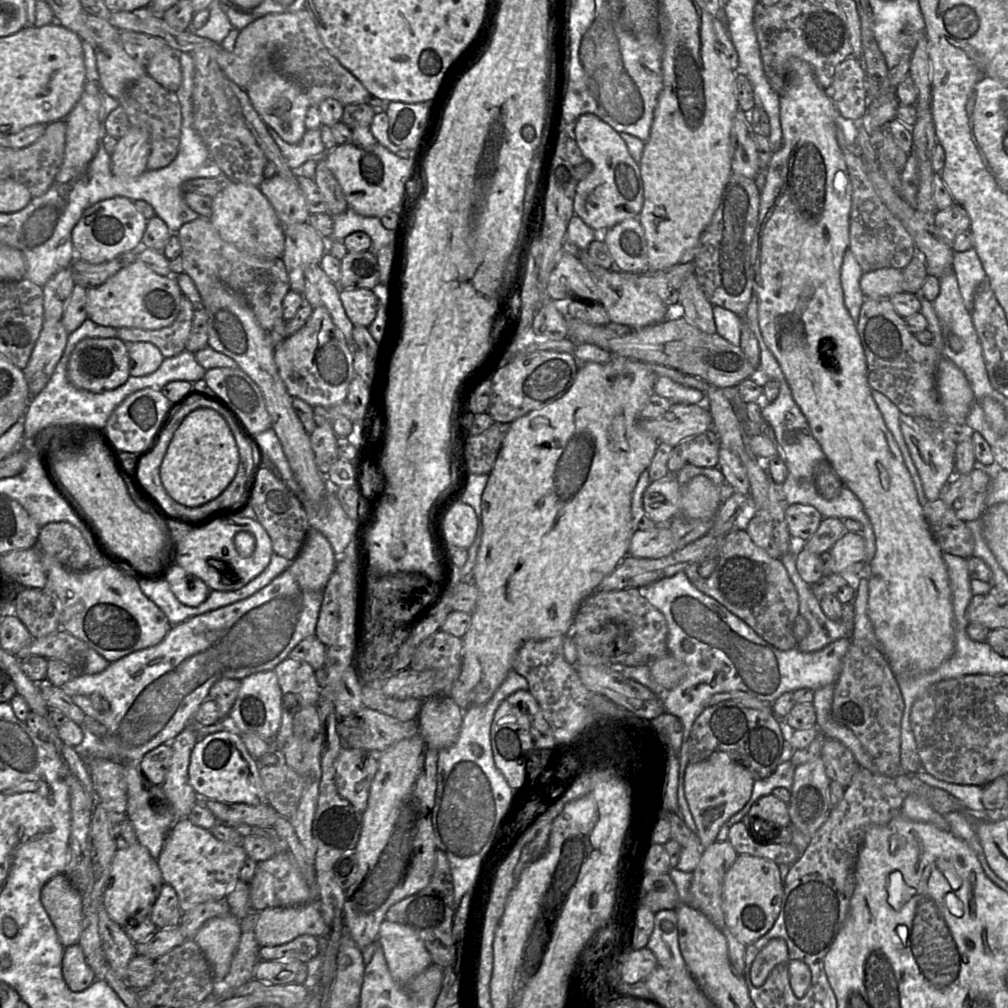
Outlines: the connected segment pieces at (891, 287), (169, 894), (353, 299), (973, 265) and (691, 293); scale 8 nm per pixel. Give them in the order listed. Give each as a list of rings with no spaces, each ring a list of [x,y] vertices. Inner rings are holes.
[[[880,268],[864,272],[860,288],[865,297],[890,297],[903,292],[903,271],[896,268]]]
[[[164,883],[150,912],[150,920],[158,929],[173,927],[180,923],[182,914],[175,889],[171,885]]]
[[[340,289],[339,298],[354,326],[368,327],[375,319],[378,299],[371,289]]]
[[[971,248],[963,252],[954,252],[952,270],[956,275],[964,305],[971,312],[976,288],[986,278],[976,250]]]
[[[689,275],[680,289],[679,302],[685,310],[685,317],[701,331],[717,333],[713,317],[713,305],[701,290],[696,275]]]

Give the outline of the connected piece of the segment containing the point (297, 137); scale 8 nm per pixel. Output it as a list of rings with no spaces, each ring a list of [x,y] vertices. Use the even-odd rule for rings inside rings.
[[[258,73],[245,89],[254,109],[267,126],[273,128],[289,144],[301,141],[307,131],[305,117],[311,103],[296,80],[278,73]]]

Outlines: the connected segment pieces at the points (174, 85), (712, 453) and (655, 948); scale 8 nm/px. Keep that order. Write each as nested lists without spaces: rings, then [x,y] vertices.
[[[166,48],[151,60],[146,72],[163,87],[176,92],[182,82],[179,53]]]
[[[713,428],[684,439],[674,446],[667,464],[668,470],[677,473],[687,464],[697,467],[718,467],[720,447]]]
[[[675,909],[655,914],[654,930],[646,947],[657,958],[658,965],[665,968],[686,969],[679,948],[678,919]]]

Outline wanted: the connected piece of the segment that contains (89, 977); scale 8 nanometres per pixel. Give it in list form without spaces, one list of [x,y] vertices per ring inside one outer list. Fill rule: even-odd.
[[[78,944],[64,949],[62,974],[67,986],[73,992],[84,991],[96,980],[83,950]]]

